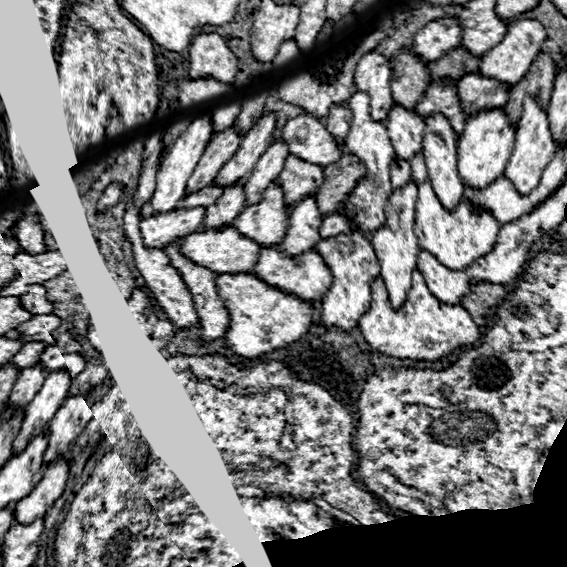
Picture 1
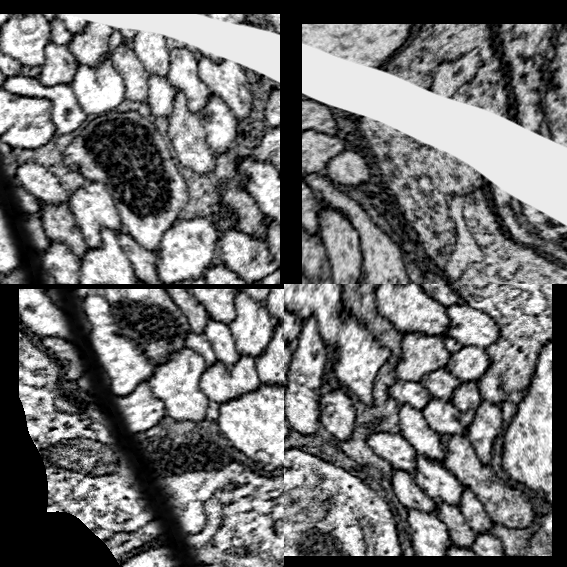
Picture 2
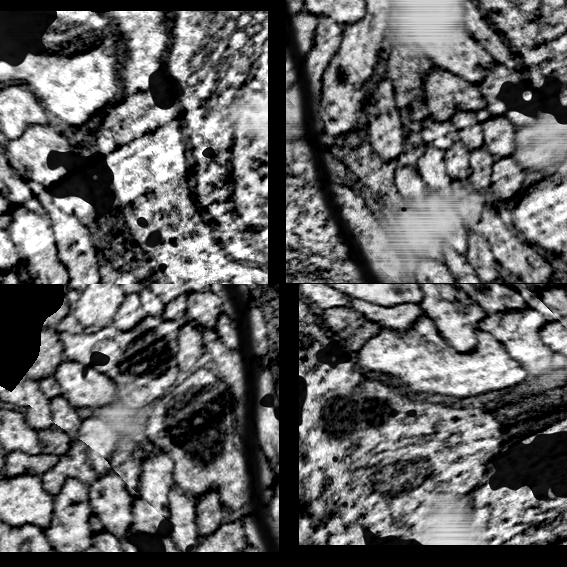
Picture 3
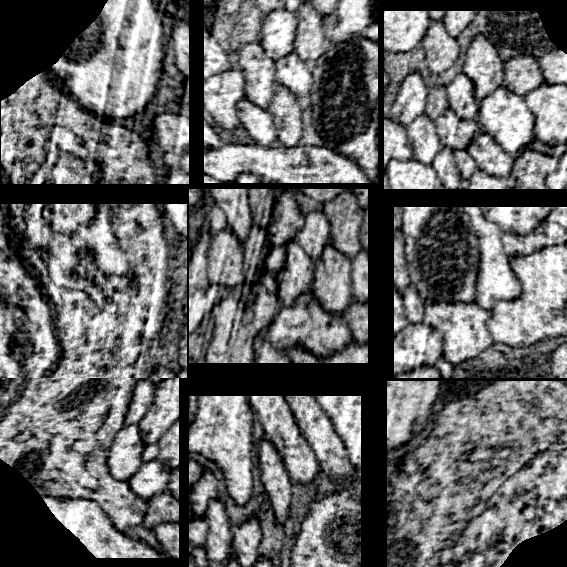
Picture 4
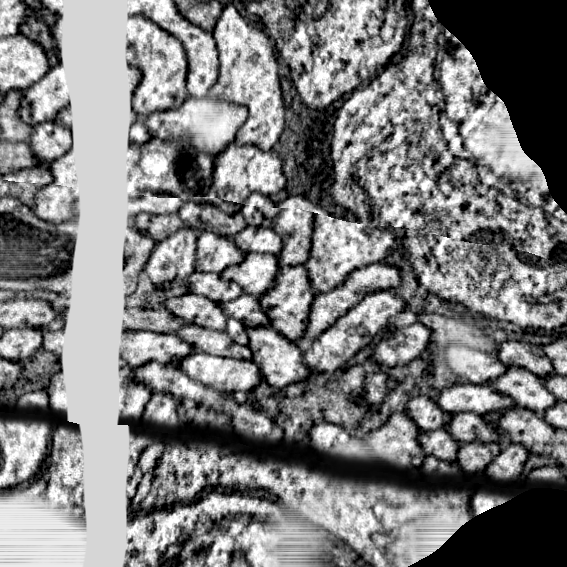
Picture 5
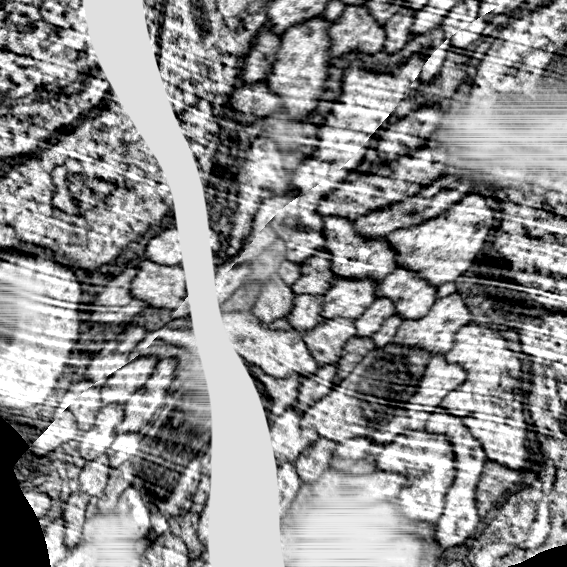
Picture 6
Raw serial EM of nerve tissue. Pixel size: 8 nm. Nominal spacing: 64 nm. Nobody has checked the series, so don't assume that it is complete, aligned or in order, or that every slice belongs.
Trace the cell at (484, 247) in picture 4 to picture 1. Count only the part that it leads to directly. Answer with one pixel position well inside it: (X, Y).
(395, 257)

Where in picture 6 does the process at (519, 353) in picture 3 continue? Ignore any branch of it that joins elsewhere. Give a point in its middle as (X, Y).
(436, 330)

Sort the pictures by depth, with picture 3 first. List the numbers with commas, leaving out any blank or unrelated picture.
3, 1, 5, 2, 6, 4

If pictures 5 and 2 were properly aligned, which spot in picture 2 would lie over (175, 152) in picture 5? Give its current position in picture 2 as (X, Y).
(129, 313)

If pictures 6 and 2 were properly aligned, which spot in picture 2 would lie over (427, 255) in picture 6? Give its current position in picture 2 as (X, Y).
(261, 417)

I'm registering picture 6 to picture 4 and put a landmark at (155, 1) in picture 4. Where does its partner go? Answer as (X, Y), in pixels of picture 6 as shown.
(31, 414)

